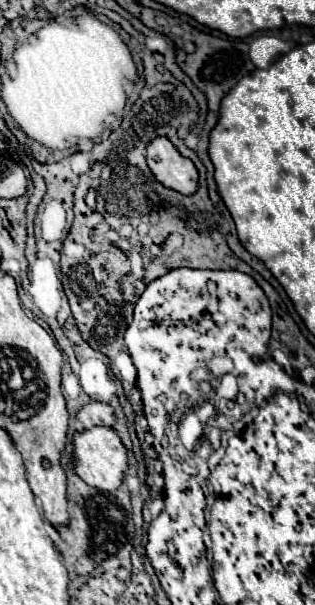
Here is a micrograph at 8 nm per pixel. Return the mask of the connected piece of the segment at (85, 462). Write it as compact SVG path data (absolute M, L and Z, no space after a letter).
M96 427L74 437L74 467L76 473L90 485L102 491L116 491L122 485L122 477L128 469L128 451L122 445L122 439L112 427Z

